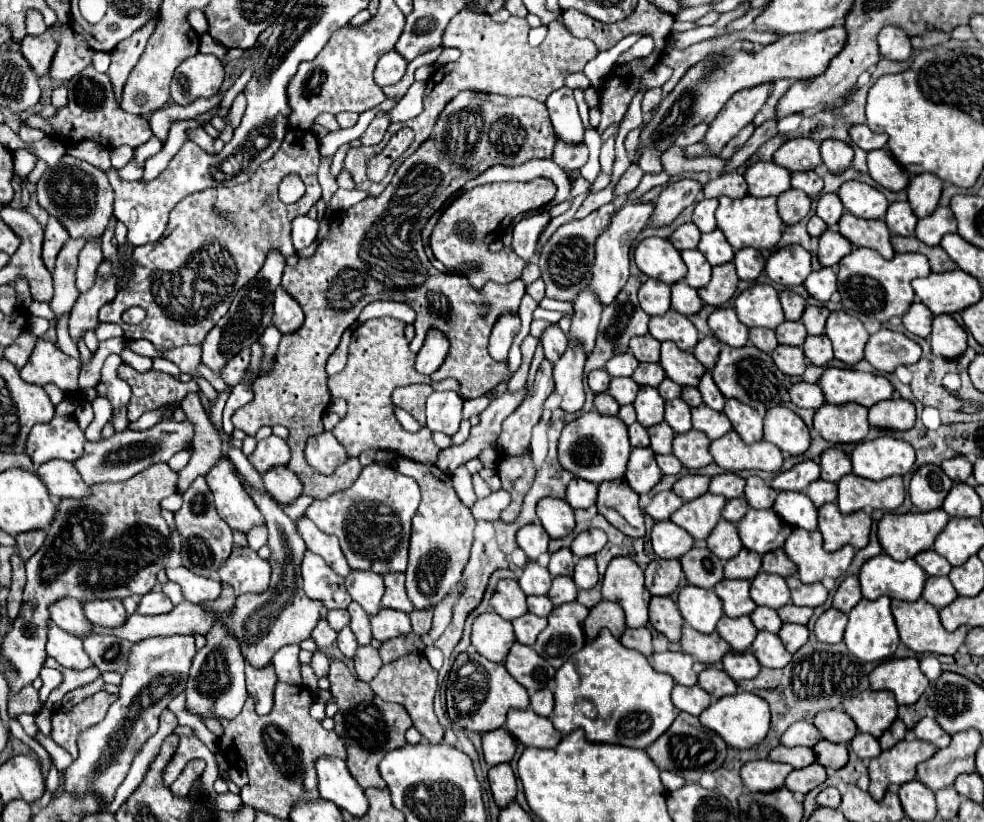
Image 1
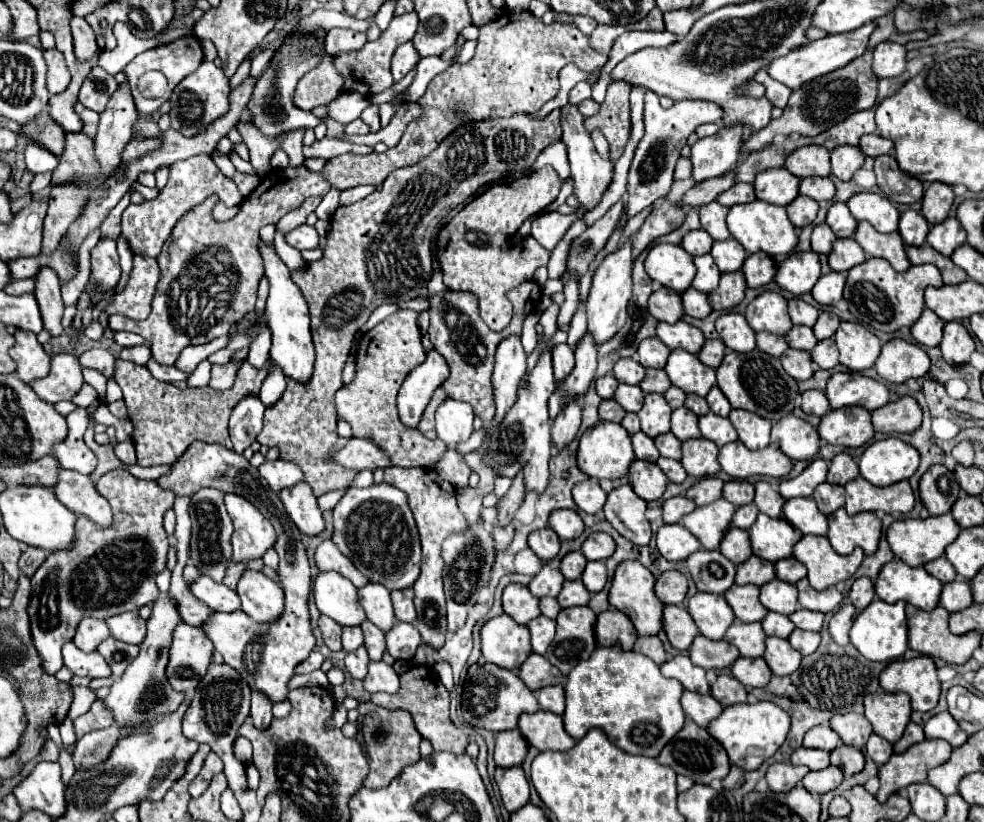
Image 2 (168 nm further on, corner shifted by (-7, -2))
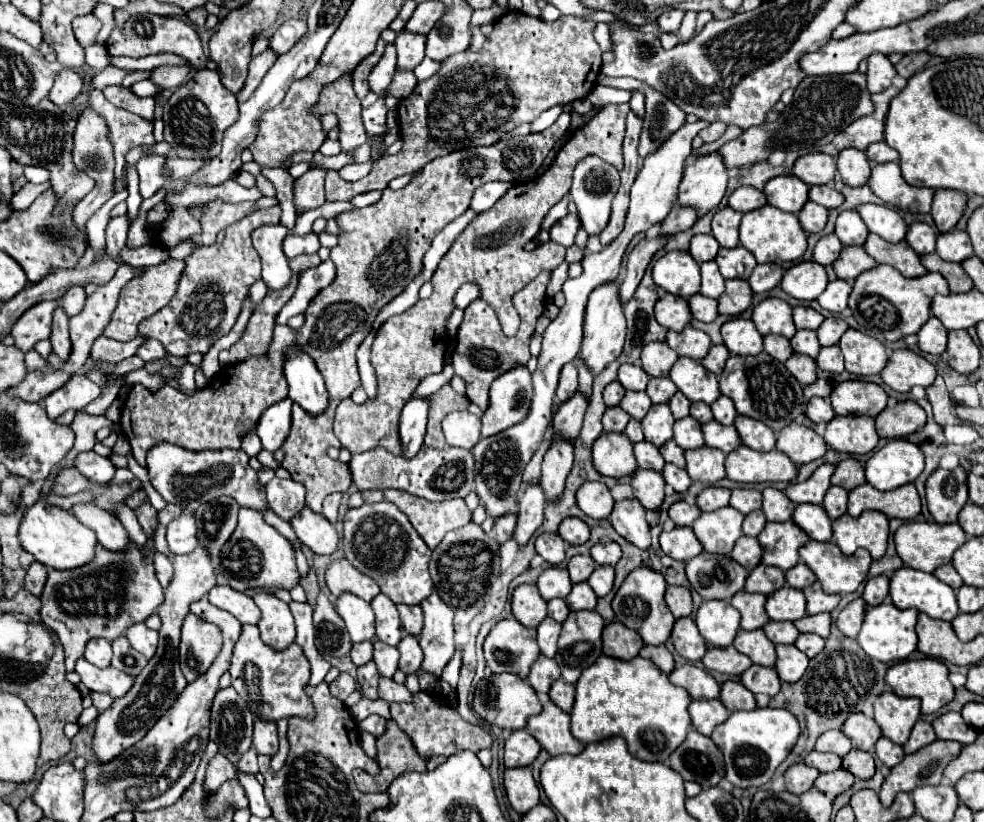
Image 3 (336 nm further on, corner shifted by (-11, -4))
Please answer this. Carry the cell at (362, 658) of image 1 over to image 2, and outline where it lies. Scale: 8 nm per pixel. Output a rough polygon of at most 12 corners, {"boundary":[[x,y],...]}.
{"boundary":[[369,662],[367,692],[399,690],[399,676],[385,662]]}

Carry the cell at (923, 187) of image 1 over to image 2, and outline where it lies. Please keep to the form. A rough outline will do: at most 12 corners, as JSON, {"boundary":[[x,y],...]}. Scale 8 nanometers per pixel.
{"boundary":[[943,182],[925,184],[921,214],[933,226],[947,218],[953,190]]}

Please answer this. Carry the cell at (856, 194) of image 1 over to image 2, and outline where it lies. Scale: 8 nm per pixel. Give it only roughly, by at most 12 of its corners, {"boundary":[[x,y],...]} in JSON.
{"boundary":[[873,192],[847,202],[857,220],[895,232],[899,210]]}

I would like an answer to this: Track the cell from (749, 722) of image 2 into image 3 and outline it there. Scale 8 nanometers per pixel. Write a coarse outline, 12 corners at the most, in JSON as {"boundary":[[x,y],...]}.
{"boundary":[[787,710],[733,712],[711,740],[735,788],[761,788],[799,738]]}

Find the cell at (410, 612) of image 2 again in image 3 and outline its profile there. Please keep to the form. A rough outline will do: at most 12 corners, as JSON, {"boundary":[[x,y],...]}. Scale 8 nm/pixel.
{"boundary":[[397,606],[407,634],[423,630],[421,606]]}

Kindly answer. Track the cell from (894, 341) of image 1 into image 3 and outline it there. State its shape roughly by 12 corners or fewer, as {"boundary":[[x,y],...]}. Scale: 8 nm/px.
{"boundary":[[895,350],[883,382],[895,392],[931,386],[937,372],[911,350]]}

